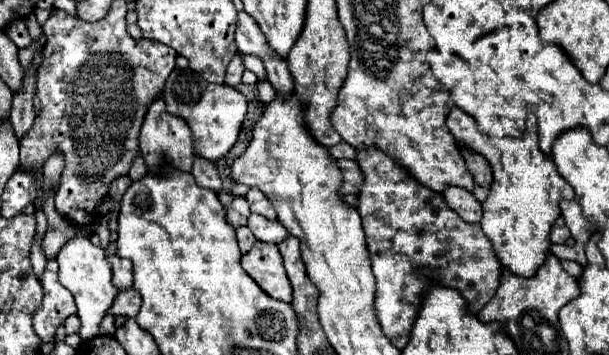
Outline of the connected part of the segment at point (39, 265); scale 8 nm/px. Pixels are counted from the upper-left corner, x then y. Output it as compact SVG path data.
M35 240L33 246L31 246L31 264L33 264L33 272L35 272L35 276L41 278L39 274L43 274L47 260L45 260L45 256L43 256L43 252L41 252L41 242L37 242L37 240Z

